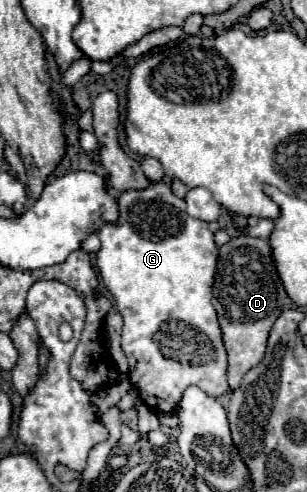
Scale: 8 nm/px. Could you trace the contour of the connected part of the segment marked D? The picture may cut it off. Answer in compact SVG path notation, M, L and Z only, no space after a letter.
M241 234L219 248L217 272L213 282L213 306L217 310L229 360L227 382L231 390L235 390L241 384L243 376L263 360L269 330L277 316L283 312L285 304L287 294L277 276L271 258L271 246L267 240Z

